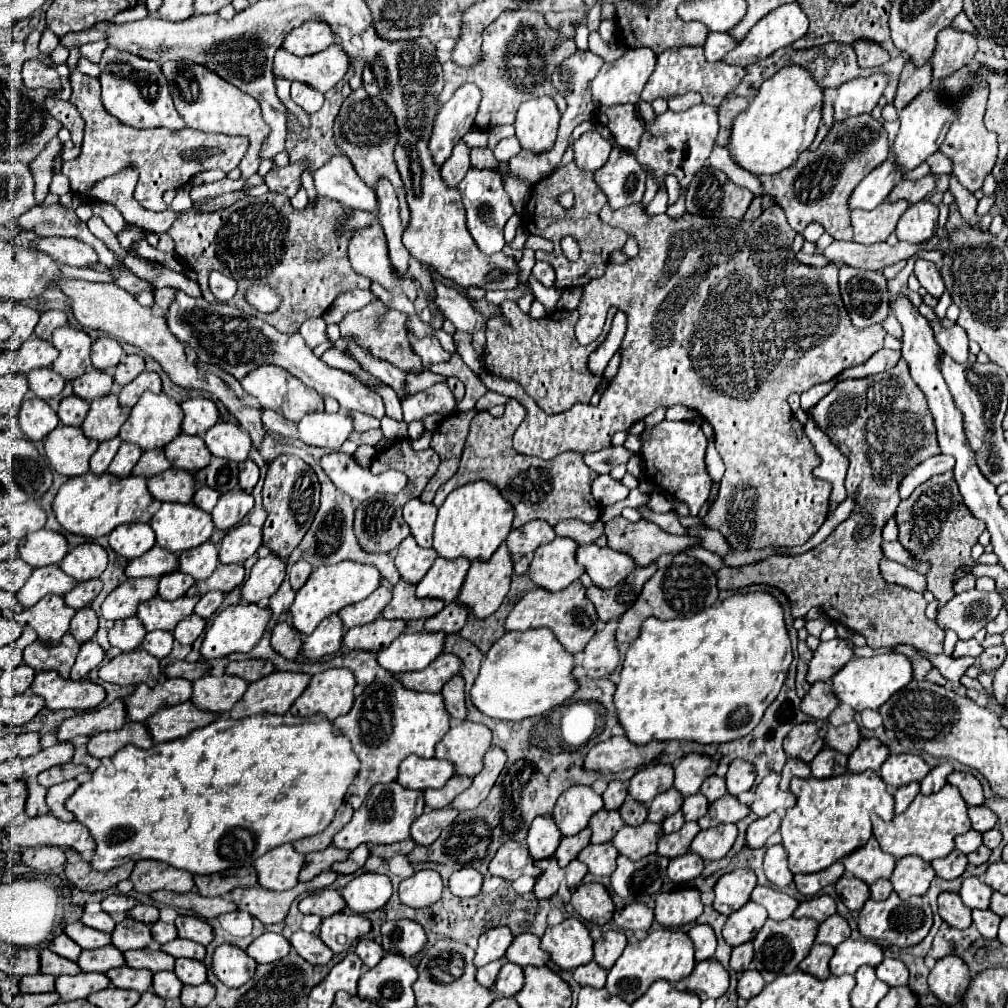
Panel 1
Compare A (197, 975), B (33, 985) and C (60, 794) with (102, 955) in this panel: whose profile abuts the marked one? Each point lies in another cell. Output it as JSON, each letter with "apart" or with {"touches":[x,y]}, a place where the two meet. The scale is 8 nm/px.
{"A":"apart","B":"apart","C":"apart"}

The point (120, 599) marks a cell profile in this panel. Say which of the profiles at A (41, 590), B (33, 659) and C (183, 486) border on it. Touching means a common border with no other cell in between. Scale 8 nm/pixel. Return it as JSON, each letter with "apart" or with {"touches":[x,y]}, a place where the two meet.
{"A":"apart","B":"apart","C":"apart"}

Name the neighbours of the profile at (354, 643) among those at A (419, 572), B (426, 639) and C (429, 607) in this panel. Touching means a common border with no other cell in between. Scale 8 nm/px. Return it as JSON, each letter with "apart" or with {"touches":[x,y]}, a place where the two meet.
{"A":"apart","B":{"touches":[391,642]},"C":{"touches":[392,619]}}

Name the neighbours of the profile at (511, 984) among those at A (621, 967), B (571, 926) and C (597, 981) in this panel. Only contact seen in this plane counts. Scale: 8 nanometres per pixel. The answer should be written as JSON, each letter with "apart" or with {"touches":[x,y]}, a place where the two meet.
{"A":"apart","B":"apart","C":"apart"}

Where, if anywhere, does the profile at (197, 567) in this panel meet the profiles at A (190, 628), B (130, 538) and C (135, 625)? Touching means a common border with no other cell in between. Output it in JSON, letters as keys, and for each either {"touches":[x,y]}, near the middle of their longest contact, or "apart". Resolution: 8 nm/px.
{"A":"apart","B":"apart","C":"apart"}

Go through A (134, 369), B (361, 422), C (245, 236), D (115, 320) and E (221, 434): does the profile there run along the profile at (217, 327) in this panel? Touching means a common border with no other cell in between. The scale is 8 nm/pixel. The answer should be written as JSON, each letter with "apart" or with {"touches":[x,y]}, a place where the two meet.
{"A":"apart","B":{"touches":[364,413]},"C":{"touches":[260,317]},"D":{"touches":[172,332]},"E":"apart"}

